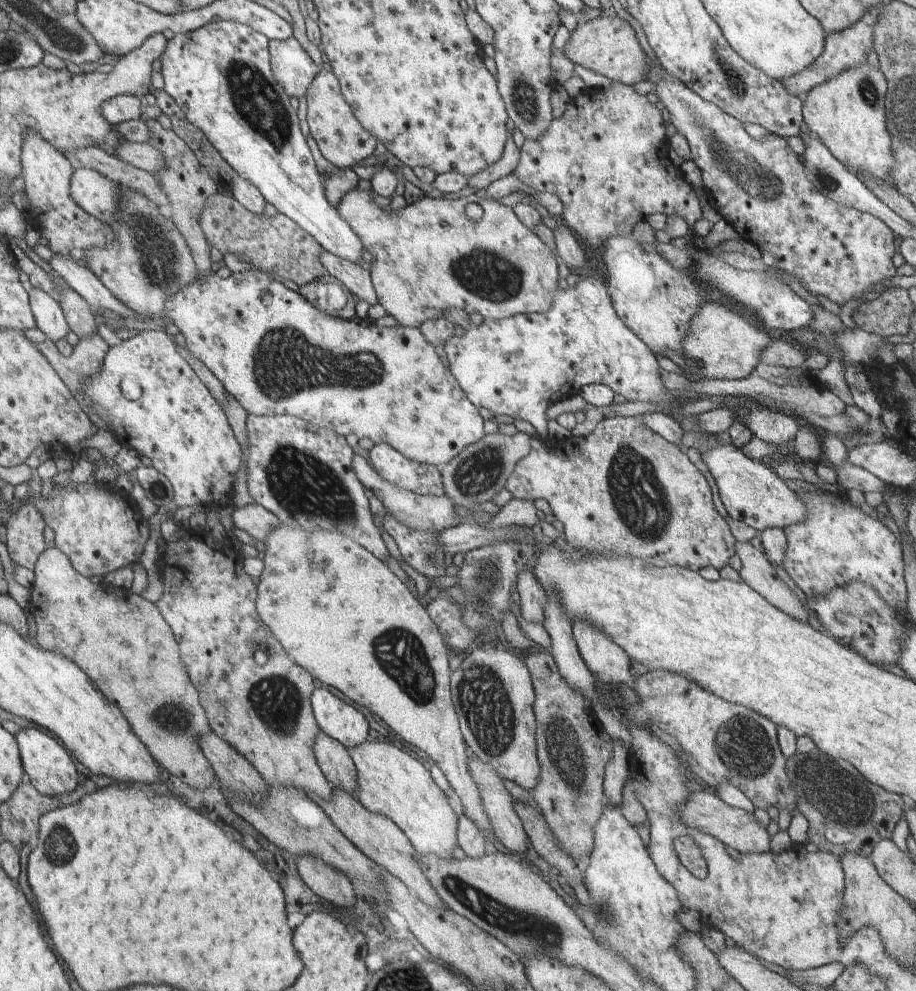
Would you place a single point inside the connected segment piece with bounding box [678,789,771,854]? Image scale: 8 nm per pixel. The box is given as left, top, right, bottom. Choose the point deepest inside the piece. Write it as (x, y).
(705, 811)

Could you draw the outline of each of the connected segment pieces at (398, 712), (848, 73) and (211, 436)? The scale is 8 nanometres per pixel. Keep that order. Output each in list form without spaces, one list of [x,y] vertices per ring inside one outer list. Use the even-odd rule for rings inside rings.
[[[280,523],[268,538],[264,568],[258,584],[258,614],[273,636],[298,664],[327,686],[334,686],[346,698],[354,700],[382,718],[400,738],[410,742],[422,758],[436,763],[445,774],[448,787],[464,813],[484,834],[487,849],[493,851],[494,828],[484,814],[480,790],[474,790],[468,766],[466,744],[458,726],[458,715],[450,704],[450,666],[448,650],[438,627],[422,604],[410,594],[404,582],[390,572],[378,557],[358,546],[353,538],[340,531],[309,531],[301,526]]]
[[[869,63],[860,64],[856,68],[844,70],[840,76],[826,80],[824,84],[816,86],[803,95],[803,122],[813,135],[816,135],[830,154],[844,164],[849,171],[857,176],[868,174],[880,182],[893,186],[891,172],[894,170],[894,152],[889,127],[886,126],[886,78],[880,68],[874,68]]]
[[[163,328],[160,330],[148,329],[140,331],[122,343],[109,347],[109,352],[106,354],[100,374],[97,377],[90,378],[89,384],[84,388],[86,396],[90,396],[90,404],[92,404],[94,412],[98,412],[100,418],[104,418],[106,422],[112,424],[112,428],[114,428],[113,434],[117,436],[118,440],[128,447],[135,448],[141,456],[148,456],[152,460],[153,467],[170,480],[175,496],[173,507],[205,506],[209,509],[214,508],[214,504],[216,504],[214,500],[218,498],[218,494],[224,494],[226,488],[228,490],[232,488],[236,472],[239,471],[238,464],[242,462],[242,452],[238,456],[238,450],[240,450],[239,440],[236,440],[236,435],[232,432],[233,428],[230,428],[230,424],[228,424],[228,418],[226,418],[225,409],[221,406],[221,403],[218,402],[217,398],[213,397],[212,391],[205,385],[205,382],[202,382],[201,377],[176,347],[173,338]]]

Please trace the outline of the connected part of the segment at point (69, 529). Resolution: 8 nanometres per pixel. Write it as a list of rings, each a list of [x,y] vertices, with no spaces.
[[[68,480],[63,485],[54,485],[52,494],[46,497],[36,497],[33,502],[38,512],[44,518],[45,526],[55,532],[55,547],[69,555],[74,570],[87,579],[101,581],[109,572],[128,566],[128,564],[140,561],[140,554],[144,553],[144,546],[149,537],[149,524],[142,522],[140,514],[132,510],[132,504],[128,504],[118,492],[108,492],[102,488],[102,484],[72,482]]]

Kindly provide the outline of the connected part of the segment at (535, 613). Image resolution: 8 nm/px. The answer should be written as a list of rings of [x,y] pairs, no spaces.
[[[526,568],[518,574],[518,594],[520,596],[521,615],[528,621],[544,624],[544,606],[546,606],[547,593],[534,578],[532,570]]]

